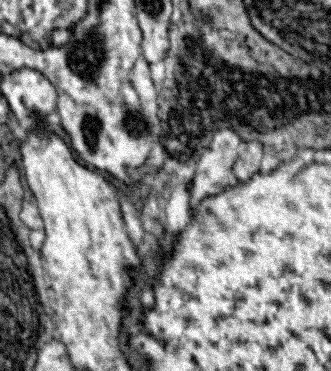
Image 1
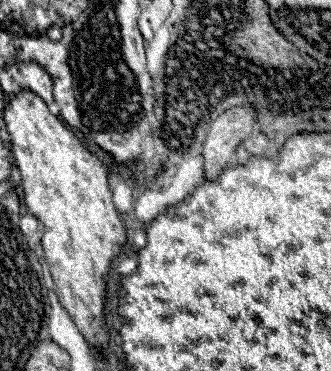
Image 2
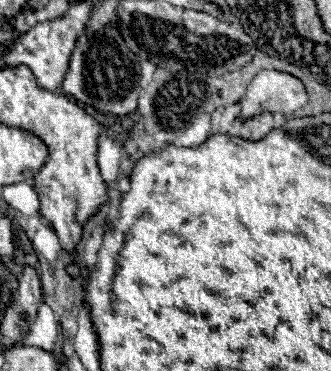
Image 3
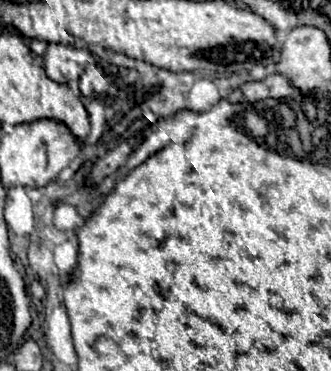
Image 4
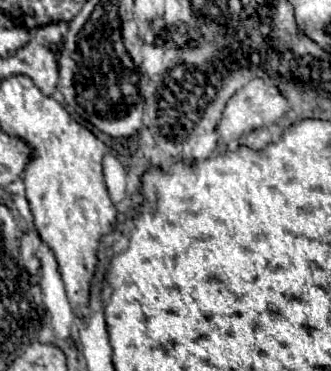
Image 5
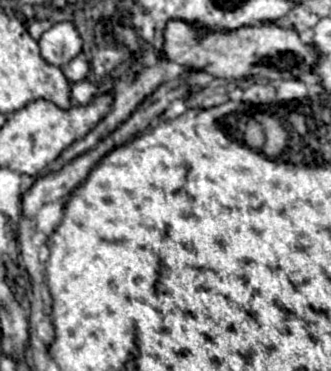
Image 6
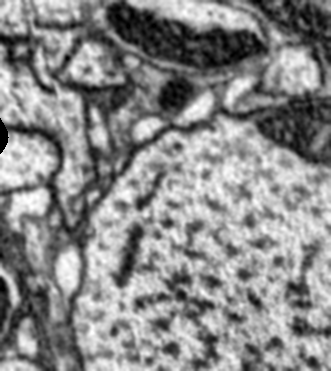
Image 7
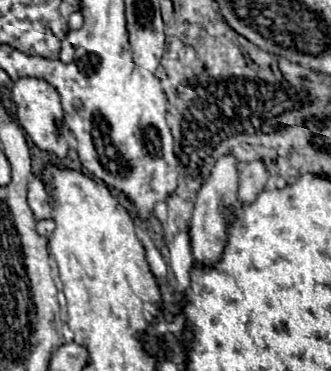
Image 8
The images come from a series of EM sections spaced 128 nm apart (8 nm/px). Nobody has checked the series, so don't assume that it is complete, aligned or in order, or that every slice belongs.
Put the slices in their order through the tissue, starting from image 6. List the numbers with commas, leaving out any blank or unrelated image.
6, 4, 7, 3, 5, 2, 1, 8

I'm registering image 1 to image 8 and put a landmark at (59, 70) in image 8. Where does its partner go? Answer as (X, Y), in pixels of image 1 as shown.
(51, 67)

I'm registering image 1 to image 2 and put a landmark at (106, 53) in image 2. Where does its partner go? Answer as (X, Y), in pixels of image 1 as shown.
(106, 53)

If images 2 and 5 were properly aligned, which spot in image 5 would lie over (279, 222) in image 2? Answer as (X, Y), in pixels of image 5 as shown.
(279, 222)

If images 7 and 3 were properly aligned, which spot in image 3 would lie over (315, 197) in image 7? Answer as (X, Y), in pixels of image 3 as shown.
(318, 205)

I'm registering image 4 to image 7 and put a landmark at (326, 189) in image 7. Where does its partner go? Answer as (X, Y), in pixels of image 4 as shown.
(321, 189)

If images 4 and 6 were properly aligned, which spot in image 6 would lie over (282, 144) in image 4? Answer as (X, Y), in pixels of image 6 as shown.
(290, 152)

